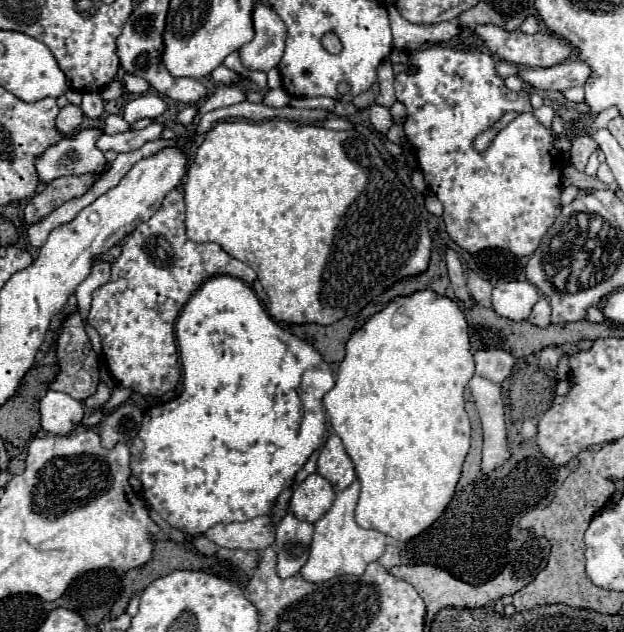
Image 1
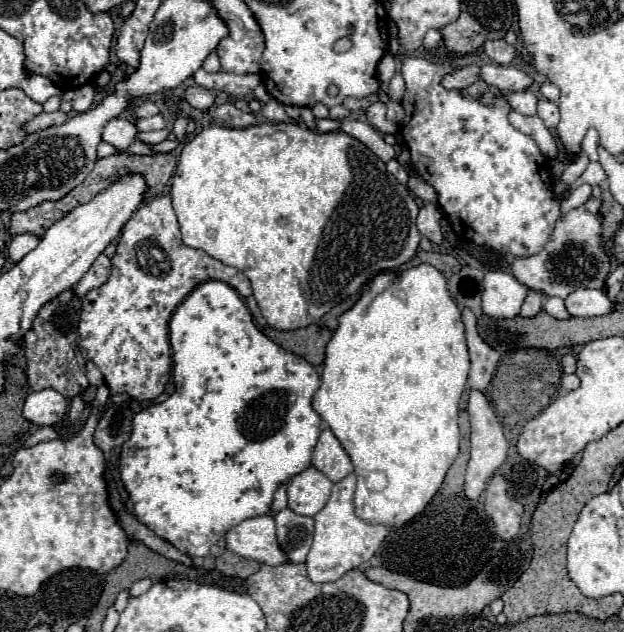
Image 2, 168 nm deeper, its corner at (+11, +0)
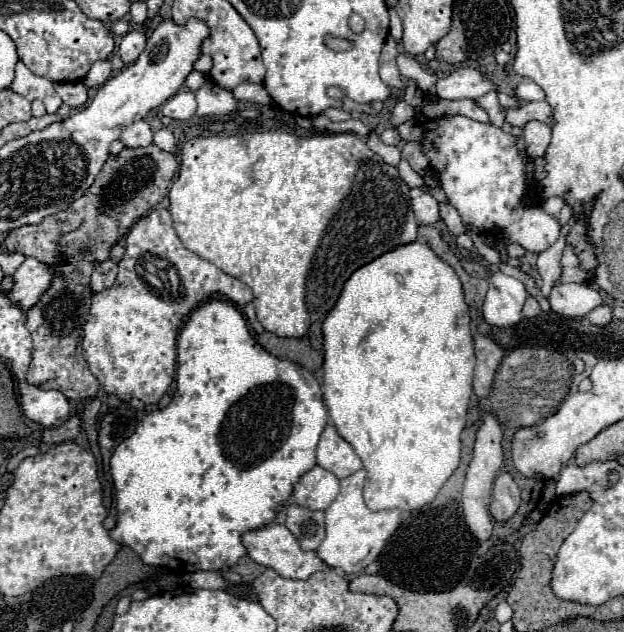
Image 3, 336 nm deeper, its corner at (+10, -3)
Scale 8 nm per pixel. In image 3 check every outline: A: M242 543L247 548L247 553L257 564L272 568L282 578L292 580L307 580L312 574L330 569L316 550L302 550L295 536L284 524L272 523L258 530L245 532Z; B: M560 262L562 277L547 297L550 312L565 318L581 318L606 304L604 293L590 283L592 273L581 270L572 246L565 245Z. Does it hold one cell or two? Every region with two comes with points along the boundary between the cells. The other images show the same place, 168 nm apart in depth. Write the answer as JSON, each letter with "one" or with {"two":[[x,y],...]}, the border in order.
{"A":"one","B":{"two":[[589,282],[573,282],[558,283]]}}

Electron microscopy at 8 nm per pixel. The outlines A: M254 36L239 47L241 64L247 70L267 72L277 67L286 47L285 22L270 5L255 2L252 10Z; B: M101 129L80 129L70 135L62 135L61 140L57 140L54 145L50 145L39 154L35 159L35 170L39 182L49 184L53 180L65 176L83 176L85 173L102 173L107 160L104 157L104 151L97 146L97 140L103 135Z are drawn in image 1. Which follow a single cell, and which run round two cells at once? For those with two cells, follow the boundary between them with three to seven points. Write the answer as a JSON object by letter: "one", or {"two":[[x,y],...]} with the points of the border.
{"A":"one","B":"one"}

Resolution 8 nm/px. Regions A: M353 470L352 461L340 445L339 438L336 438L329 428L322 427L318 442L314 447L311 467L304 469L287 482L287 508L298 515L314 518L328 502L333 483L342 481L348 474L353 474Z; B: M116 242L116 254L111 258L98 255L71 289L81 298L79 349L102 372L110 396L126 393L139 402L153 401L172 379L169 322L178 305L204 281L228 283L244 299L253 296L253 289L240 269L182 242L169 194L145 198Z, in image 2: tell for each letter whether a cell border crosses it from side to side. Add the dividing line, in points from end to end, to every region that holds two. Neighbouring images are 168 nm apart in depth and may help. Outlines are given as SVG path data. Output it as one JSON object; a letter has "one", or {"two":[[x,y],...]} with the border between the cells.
{"A":{"two":[[311,466],[315,466],[332,483]]},"B":{"two":[[111,258],[108,278],[81,298]]}}

